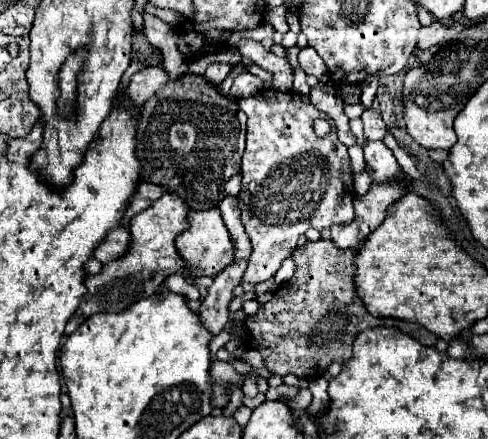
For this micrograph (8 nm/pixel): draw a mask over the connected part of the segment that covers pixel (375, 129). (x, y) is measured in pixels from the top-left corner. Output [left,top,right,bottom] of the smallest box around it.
[361,110,387,141]

